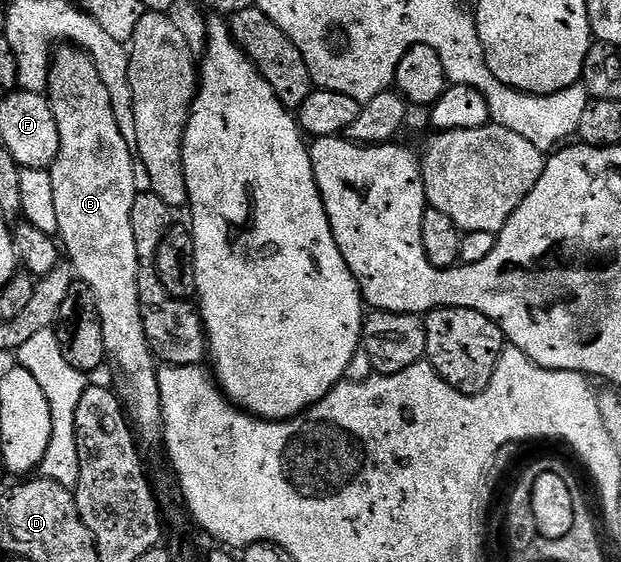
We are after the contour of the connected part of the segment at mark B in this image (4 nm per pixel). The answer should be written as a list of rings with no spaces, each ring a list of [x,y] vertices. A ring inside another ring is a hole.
[[[63,44],[54,51],[45,94],[51,103],[53,114],[57,116],[61,132],[59,156],[49,171],[53,180],[53,200],[57,208],[58,237],[61,239],[66,257],[67,254],[71,257],[69,262],[78,281],[87,285],[84,287],[94,296],[99,306],[105,348],[110,361],[115,361],[115,366],[123,377],[122,393],[125,395],[125,404],[134,427],[140,435],[155,433],[158,435],[163,425],[163,409],[159,391],[157,354],[156,351],[155,354],[151,351],[153,342],[149,337],[149,331],[143,326],[143,309],[139,303],[139,257],[137,244],[133,240],[133,200],[137,193],[135,187],[137,158],[133,153],[132,143],[117,124],[109,88],[105,88],[101,72],[97,72],[93,60],[84,50],[80,50],[78,46]]]

